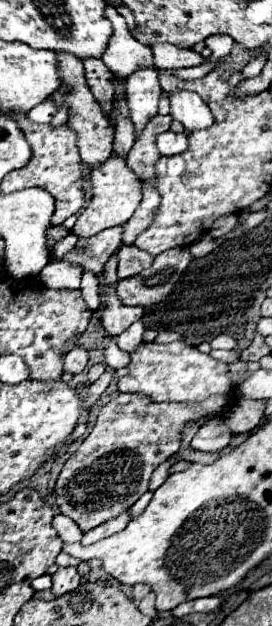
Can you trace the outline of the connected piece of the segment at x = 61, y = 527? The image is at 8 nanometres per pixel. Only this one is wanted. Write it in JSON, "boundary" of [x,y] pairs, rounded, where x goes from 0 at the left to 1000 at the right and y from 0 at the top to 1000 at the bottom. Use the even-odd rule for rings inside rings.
{"boundary":[[[235,821],[199,824],[199,847],[213,850],[213,859],[235,869],[272,869],[272,866],[294,866],[301,859],[301,847],[279,840],[279,834]]]}

